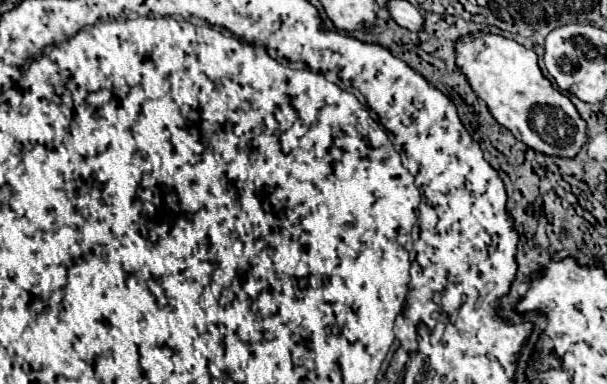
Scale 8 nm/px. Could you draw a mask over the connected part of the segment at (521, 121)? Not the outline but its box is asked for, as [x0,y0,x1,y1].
[455,32,587,158]

